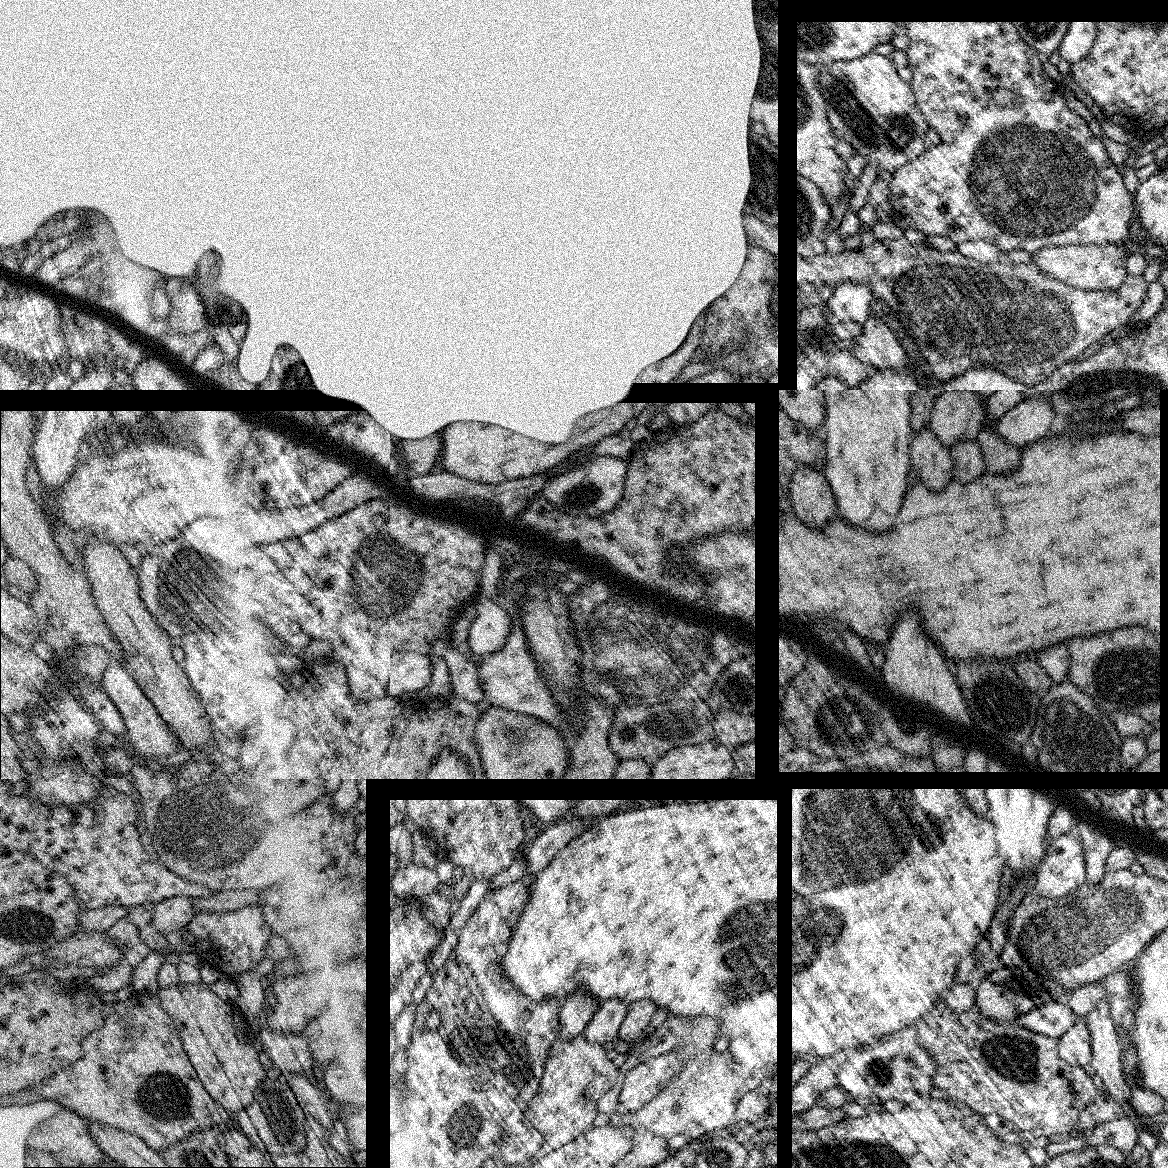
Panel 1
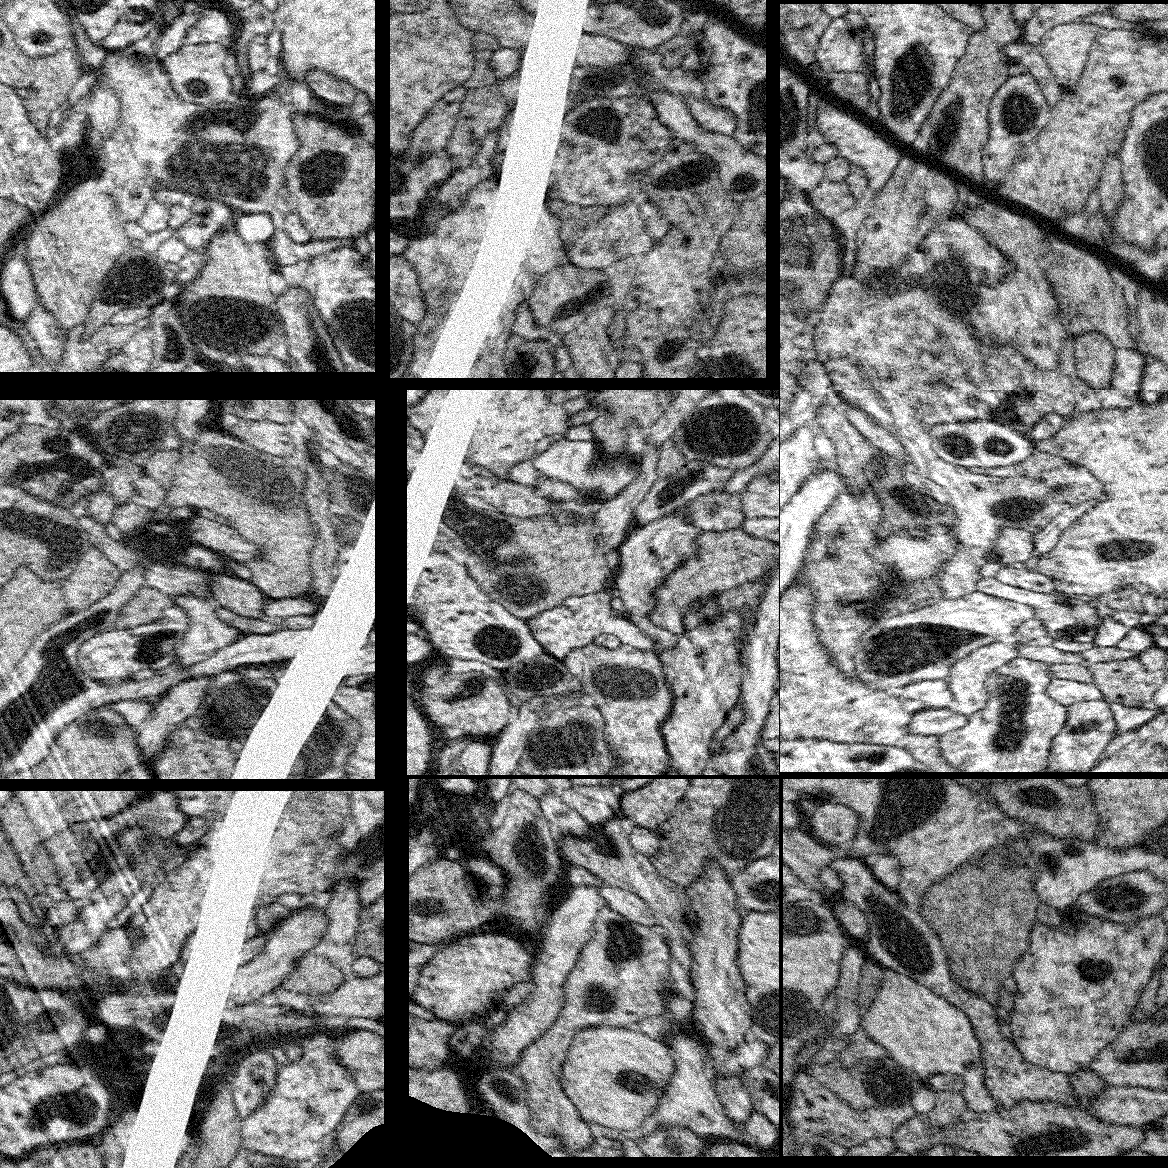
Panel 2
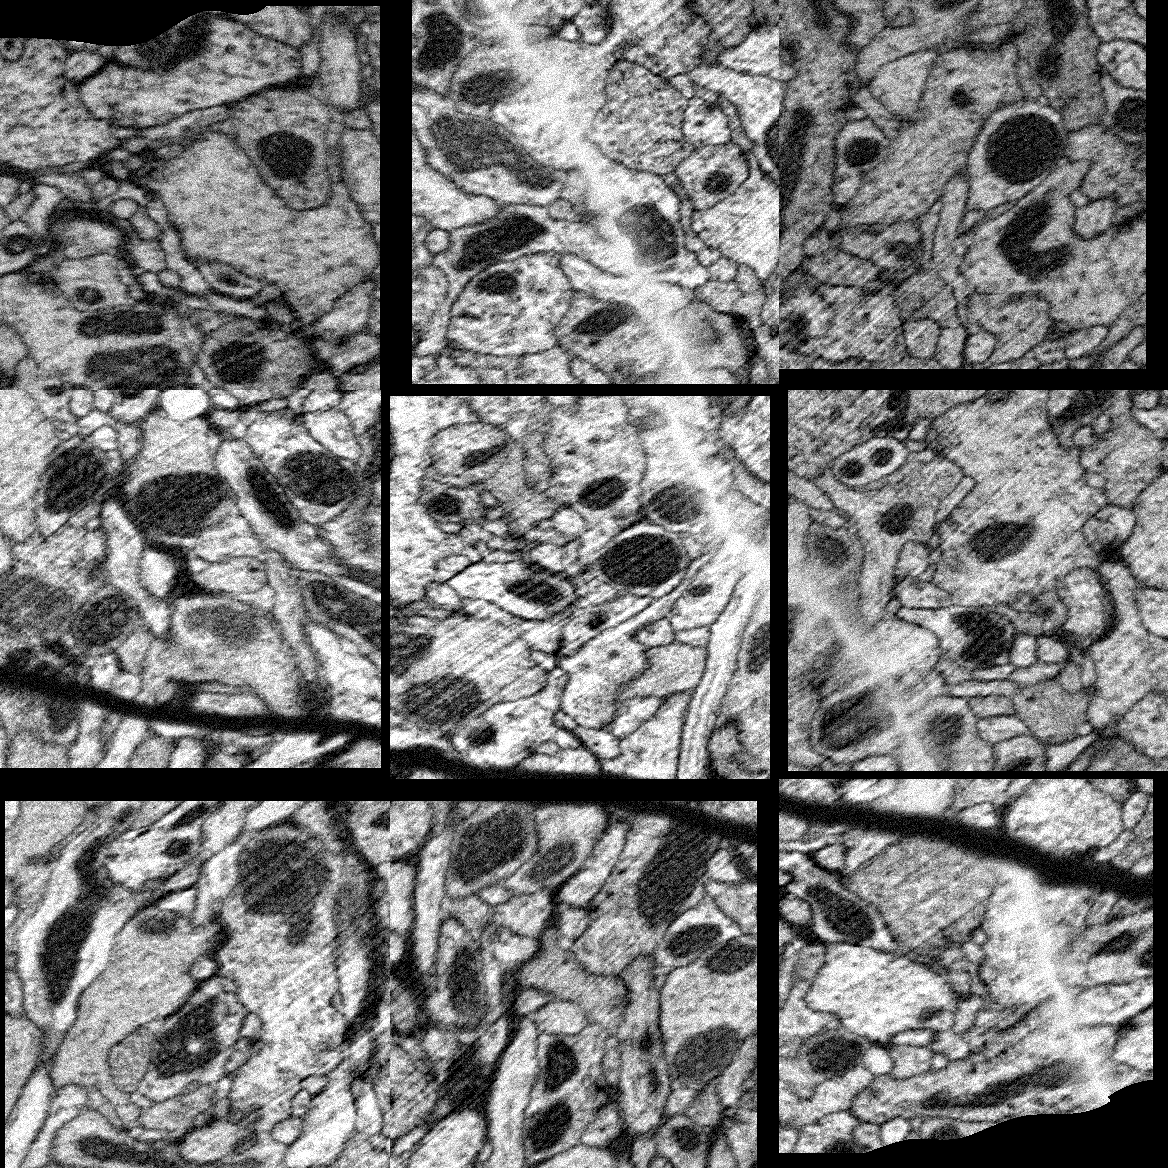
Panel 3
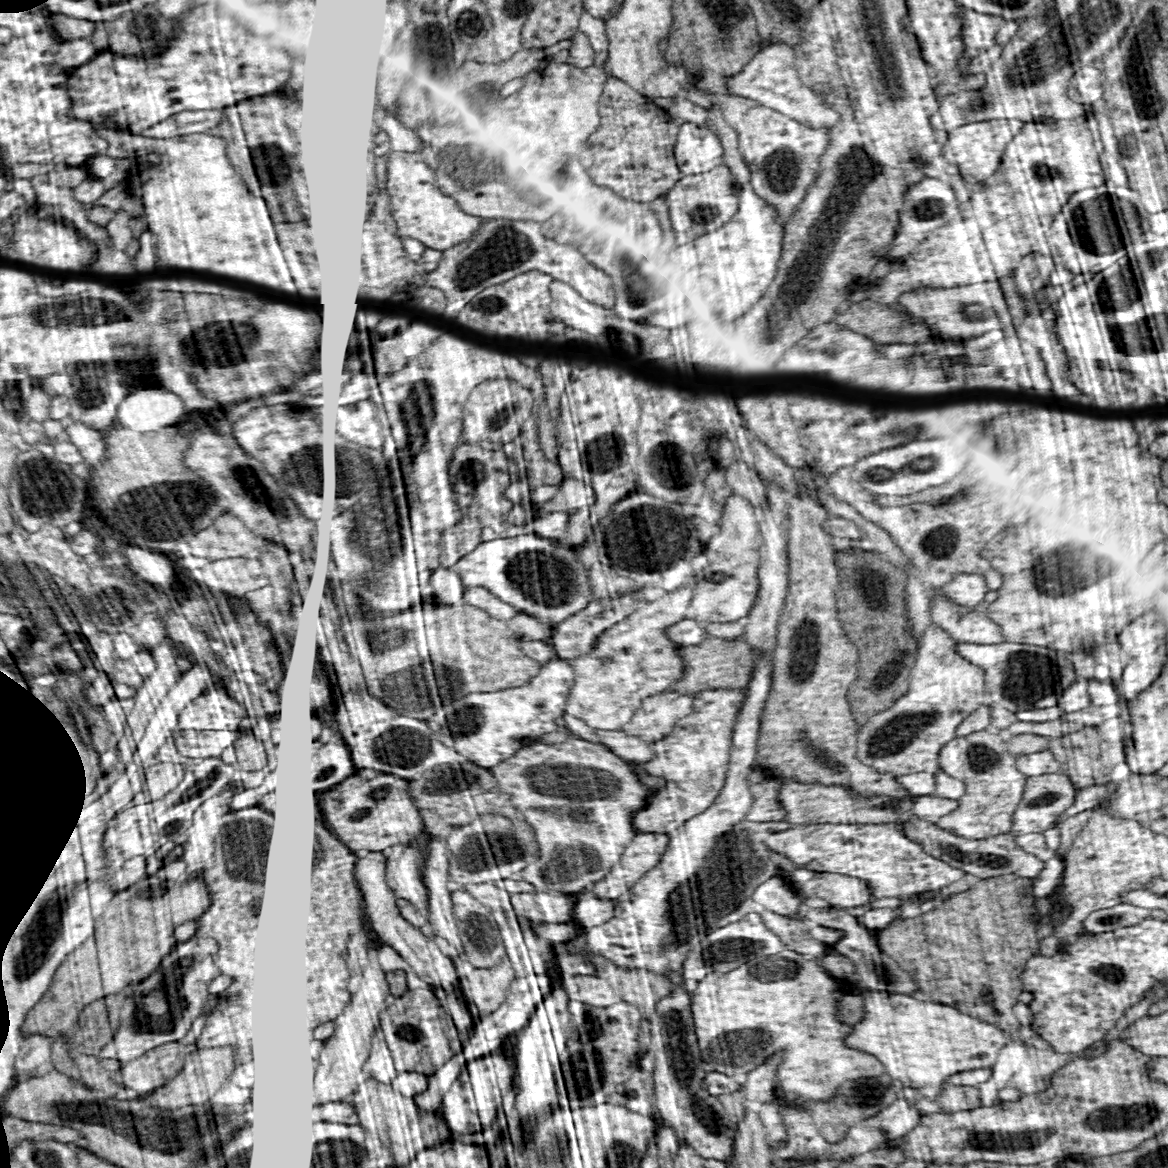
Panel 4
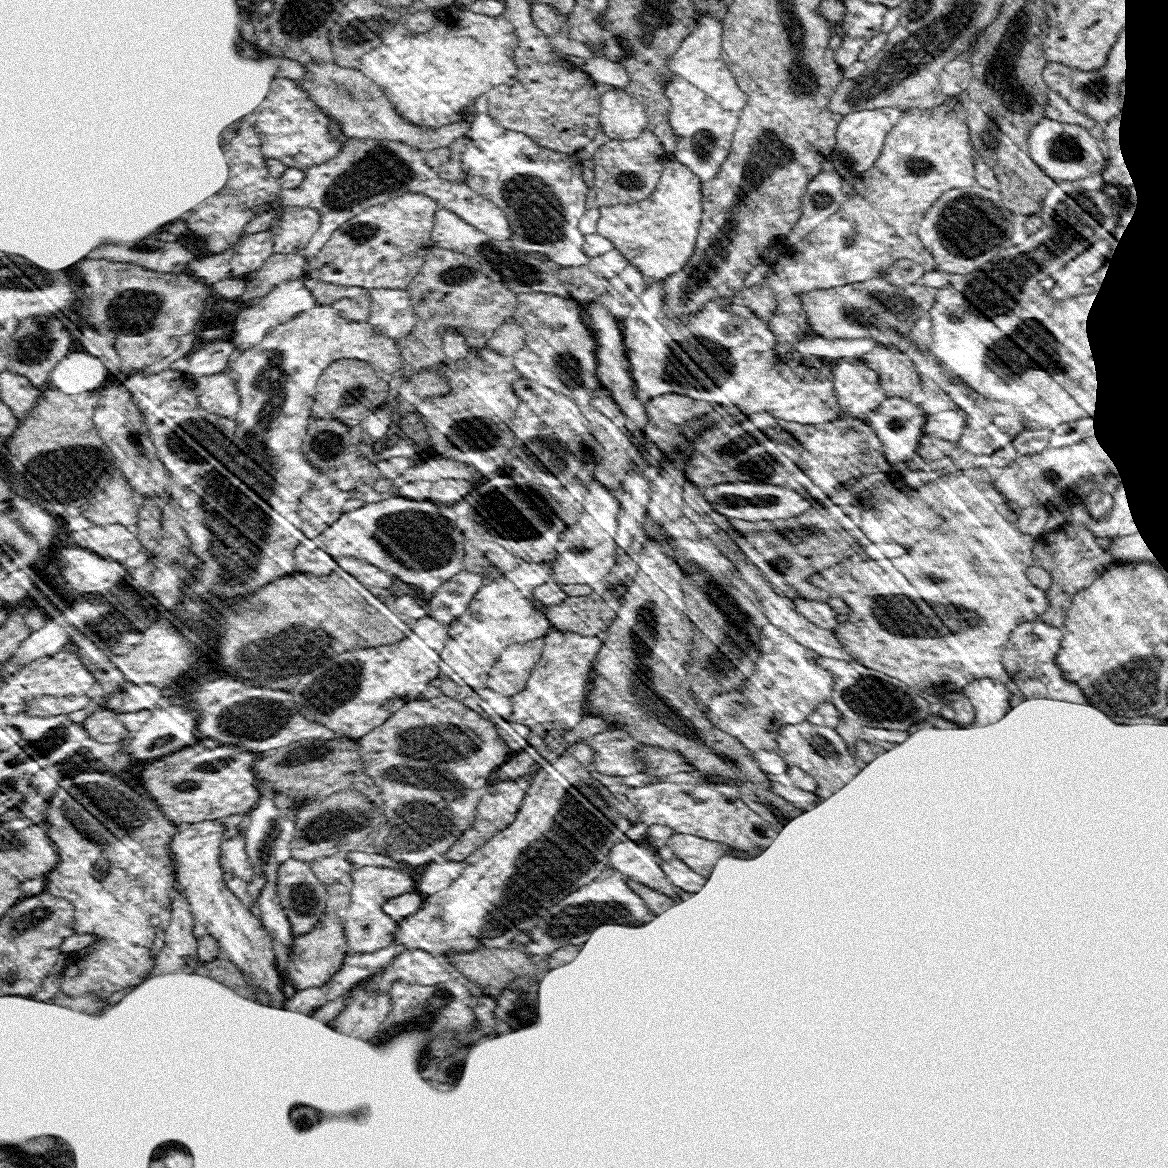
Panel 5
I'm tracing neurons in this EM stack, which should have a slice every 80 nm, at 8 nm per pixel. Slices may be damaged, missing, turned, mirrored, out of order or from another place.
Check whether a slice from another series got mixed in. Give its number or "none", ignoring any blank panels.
1

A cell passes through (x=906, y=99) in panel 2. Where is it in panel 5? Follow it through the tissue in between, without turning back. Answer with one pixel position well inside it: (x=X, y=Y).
(x=704, y=132)

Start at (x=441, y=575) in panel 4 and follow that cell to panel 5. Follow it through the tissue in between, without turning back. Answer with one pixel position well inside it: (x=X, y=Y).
(x=311, y=557)

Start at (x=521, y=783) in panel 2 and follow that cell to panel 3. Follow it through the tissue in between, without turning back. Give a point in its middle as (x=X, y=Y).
(x=472, y=911)

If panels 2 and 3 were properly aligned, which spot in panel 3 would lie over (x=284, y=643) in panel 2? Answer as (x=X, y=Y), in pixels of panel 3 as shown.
(x=292, y=750)

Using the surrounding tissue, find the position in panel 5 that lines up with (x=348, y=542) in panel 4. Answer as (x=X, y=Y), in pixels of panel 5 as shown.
(x=208, y=512)

